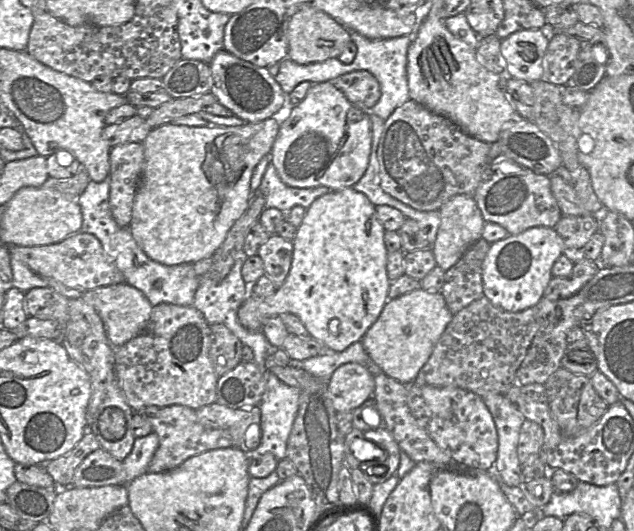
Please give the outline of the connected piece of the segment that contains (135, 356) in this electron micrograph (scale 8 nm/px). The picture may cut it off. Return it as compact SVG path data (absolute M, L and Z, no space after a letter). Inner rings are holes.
M161 303L152 306L146 328L125 344L115 348L115 376L126 402L136 412L147 406L188 406L199 409L216 403L218 376L215 373L209 350L212 343L210 325L193 305L179 306Z

